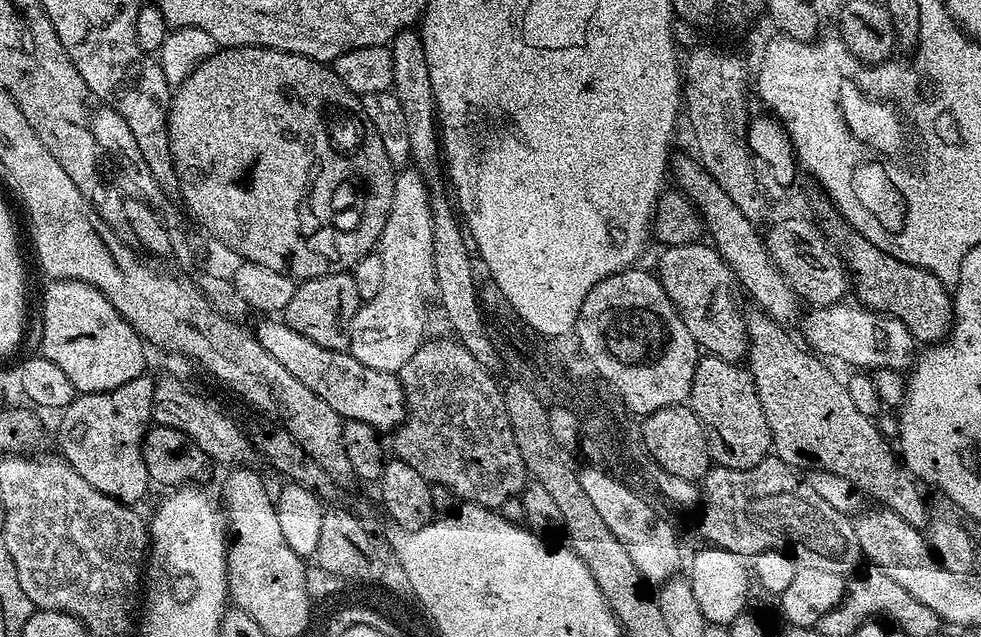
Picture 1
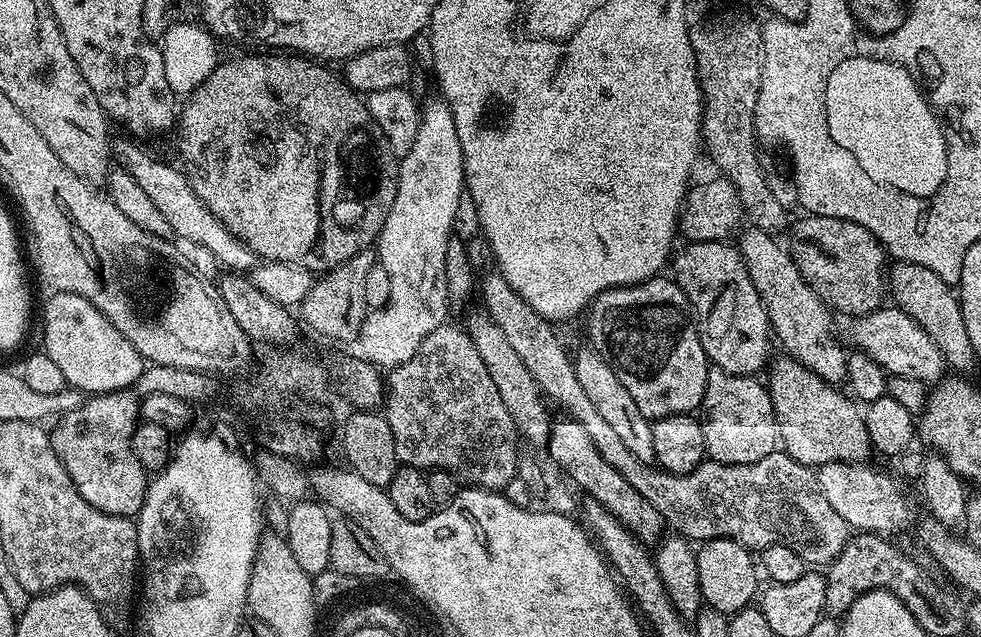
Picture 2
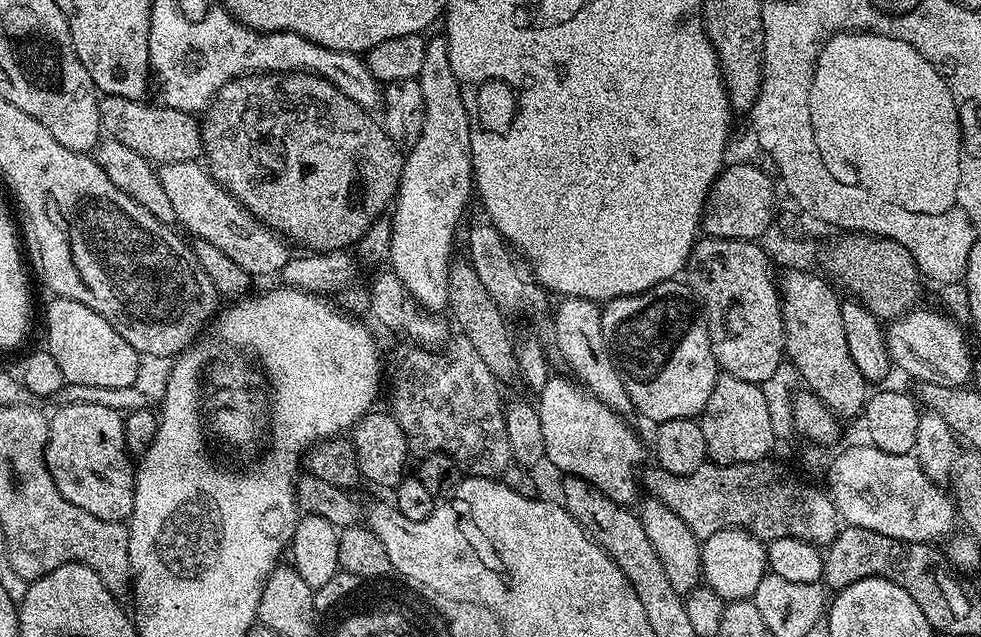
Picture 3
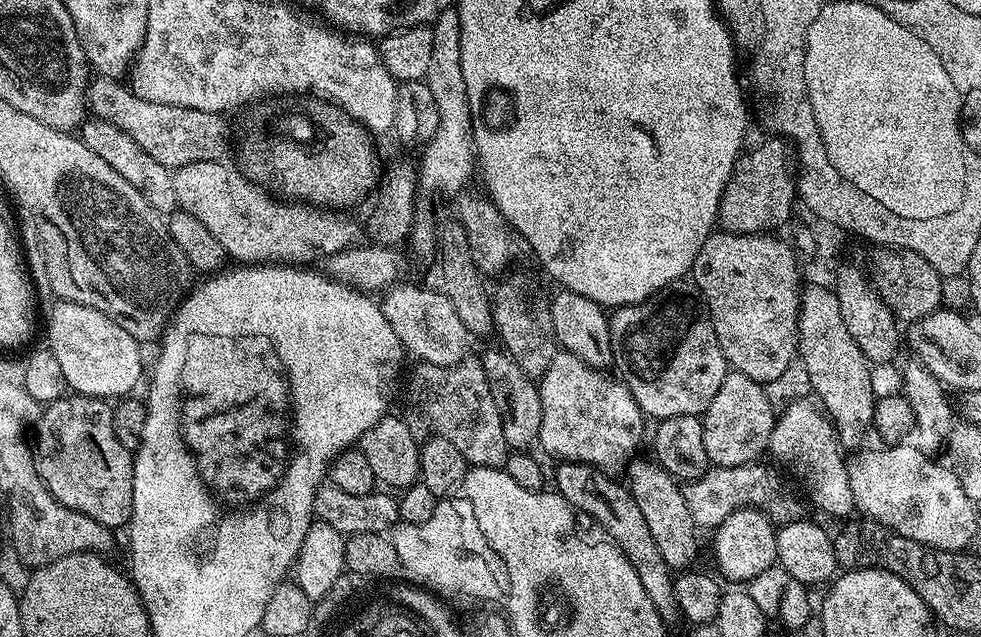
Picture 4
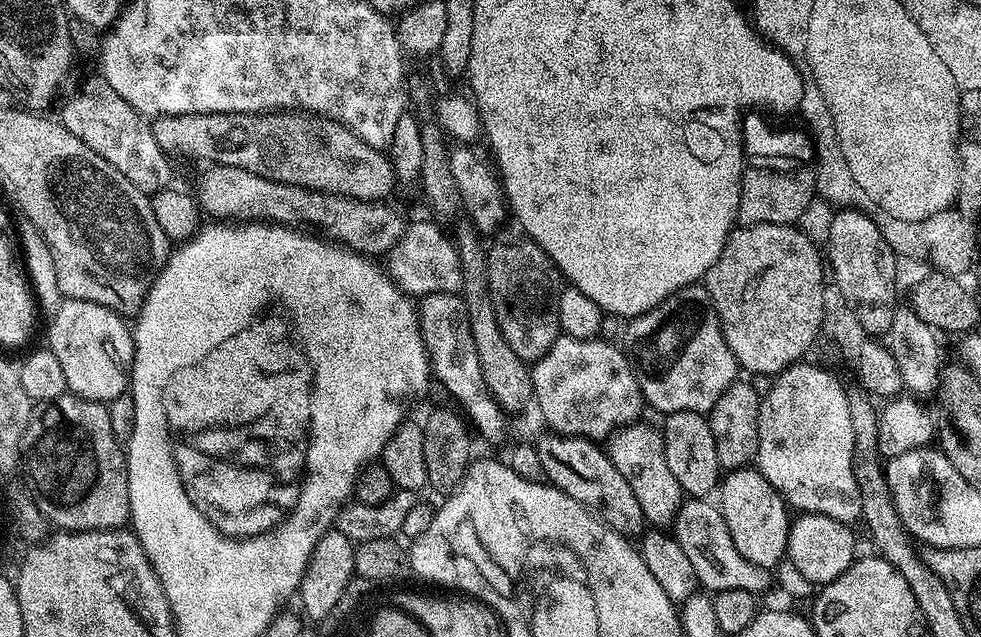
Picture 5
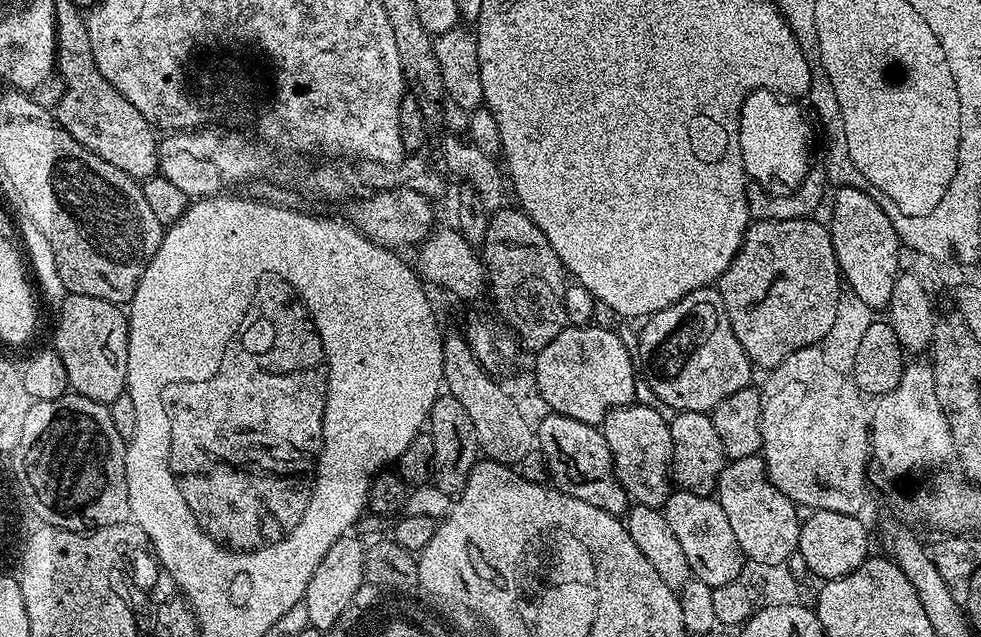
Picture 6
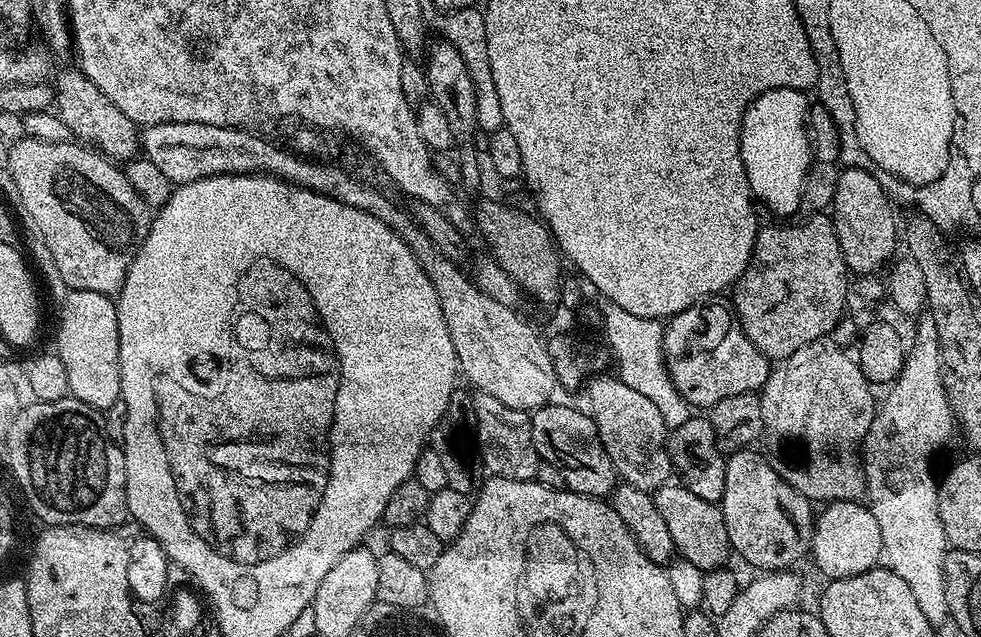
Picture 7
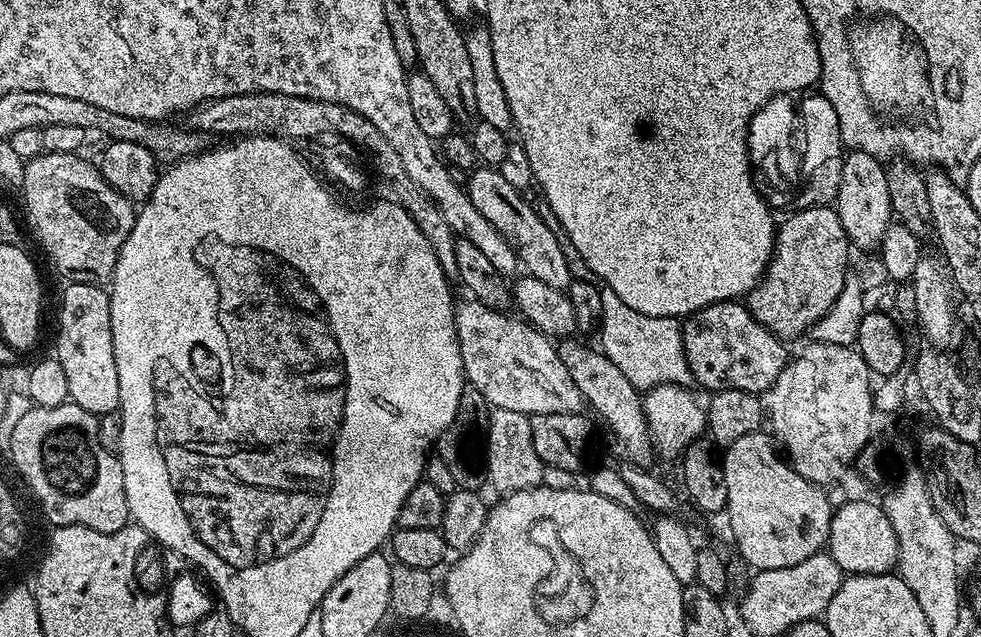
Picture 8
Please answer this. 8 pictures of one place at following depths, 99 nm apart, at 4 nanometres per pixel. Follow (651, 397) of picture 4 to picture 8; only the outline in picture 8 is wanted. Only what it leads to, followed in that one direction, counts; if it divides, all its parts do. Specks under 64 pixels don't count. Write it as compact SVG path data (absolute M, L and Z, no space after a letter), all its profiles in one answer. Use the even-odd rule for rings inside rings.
M723 300L720 304L711 304L698 308L682 324L684 330L684 353L686 362L692 371L692 379L698 385L708 388L709 393L721 392L727 388L746 390L757 394L765 393L788 364L790 352L784 349L785 341L775 336L766 326L762 326L748 311L743 303L736 300Z

